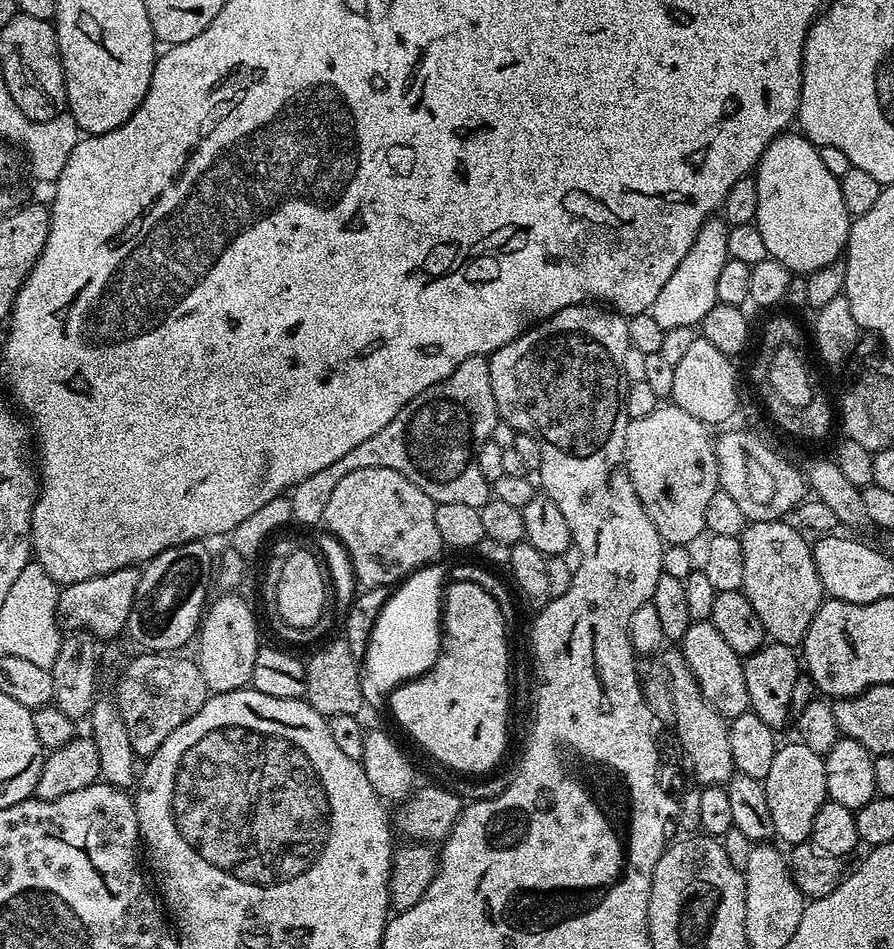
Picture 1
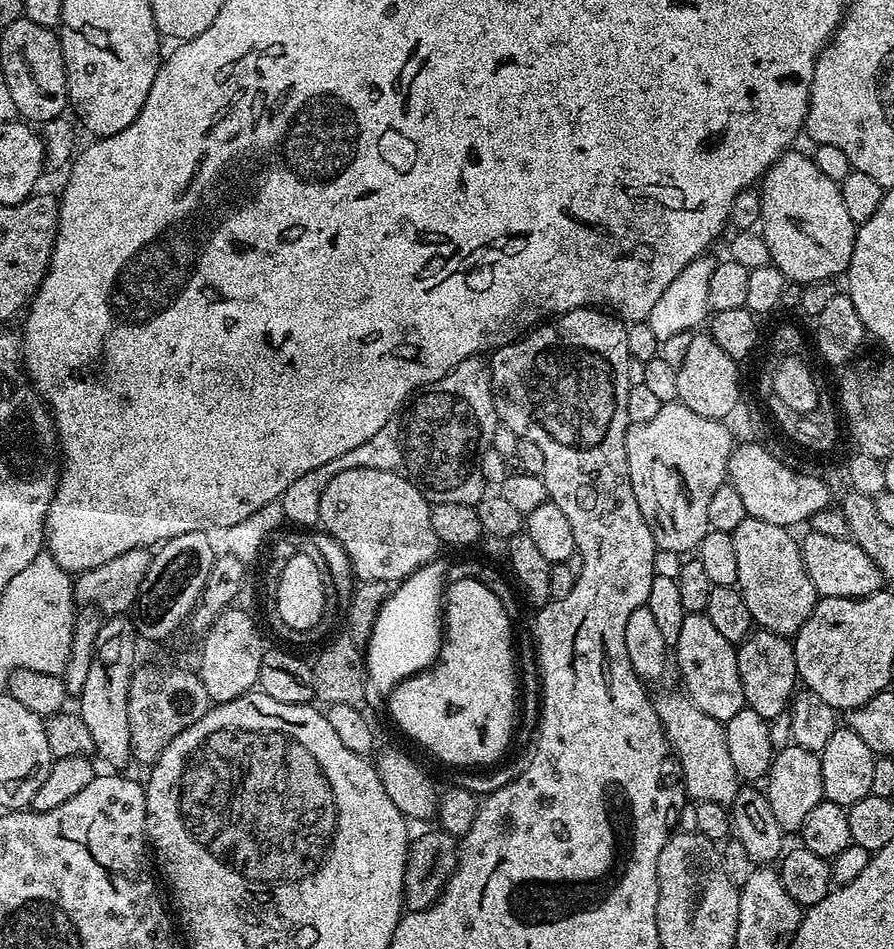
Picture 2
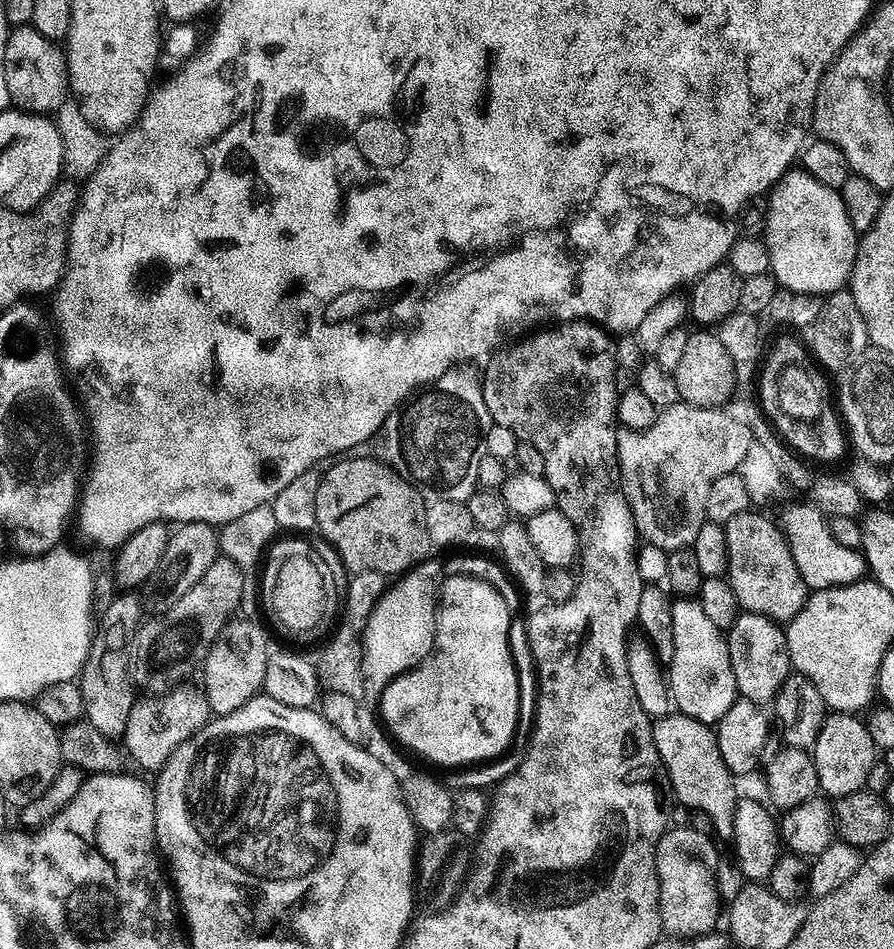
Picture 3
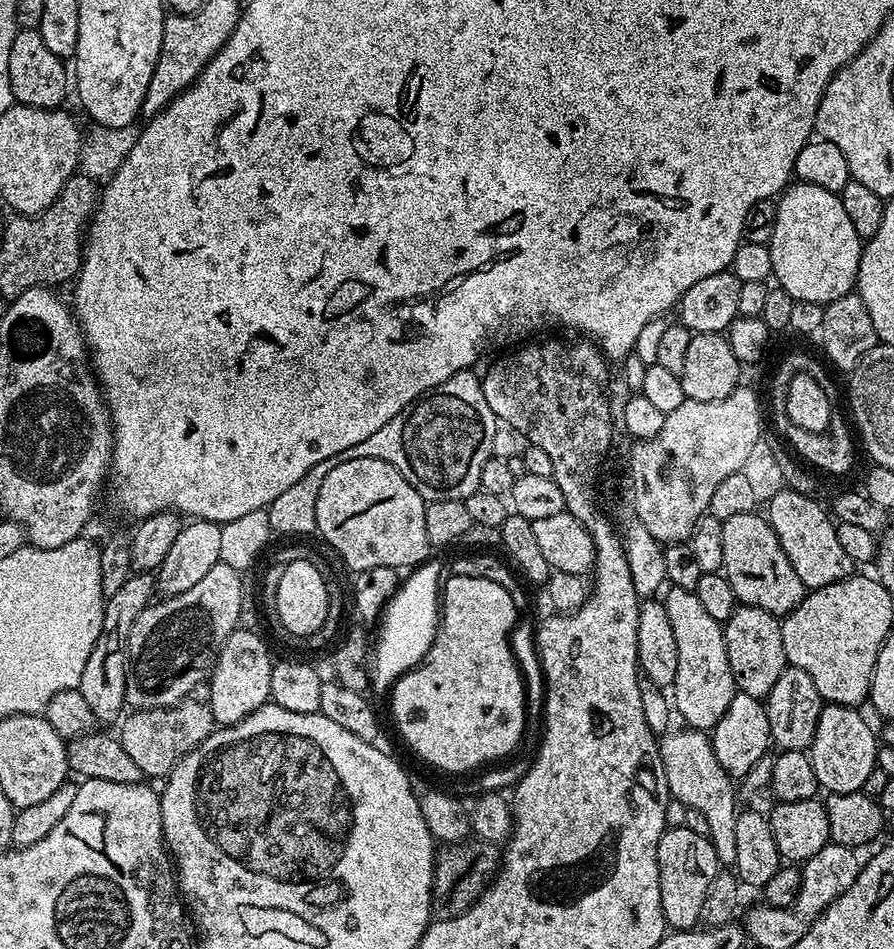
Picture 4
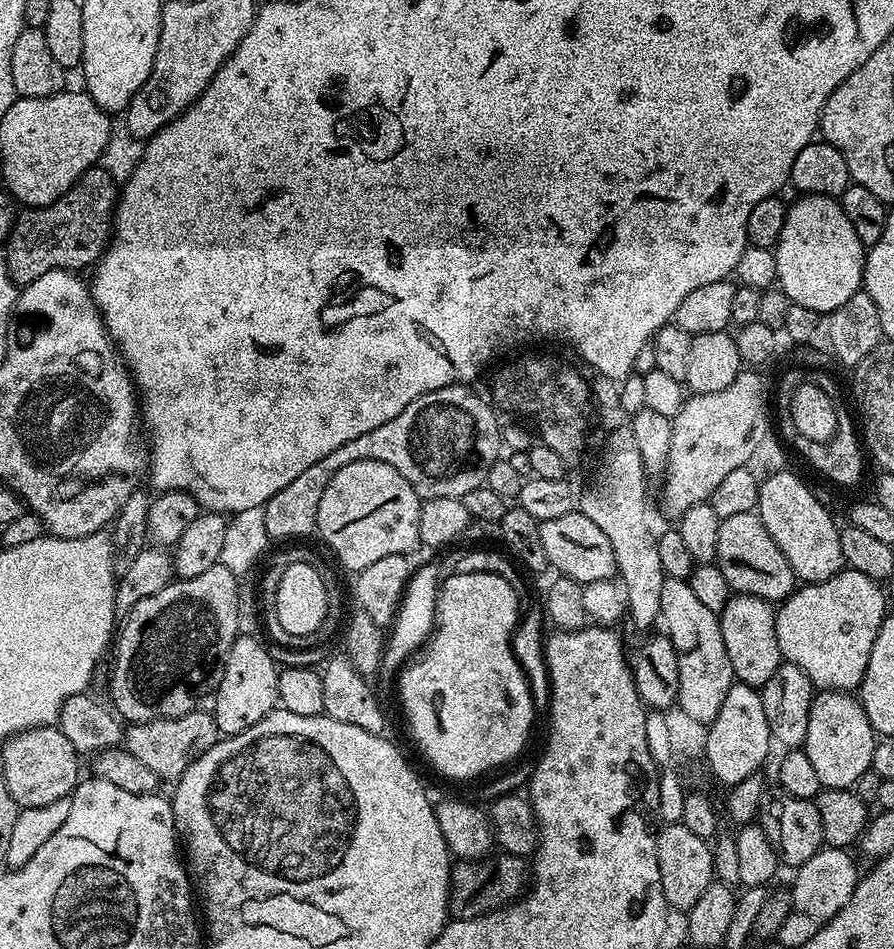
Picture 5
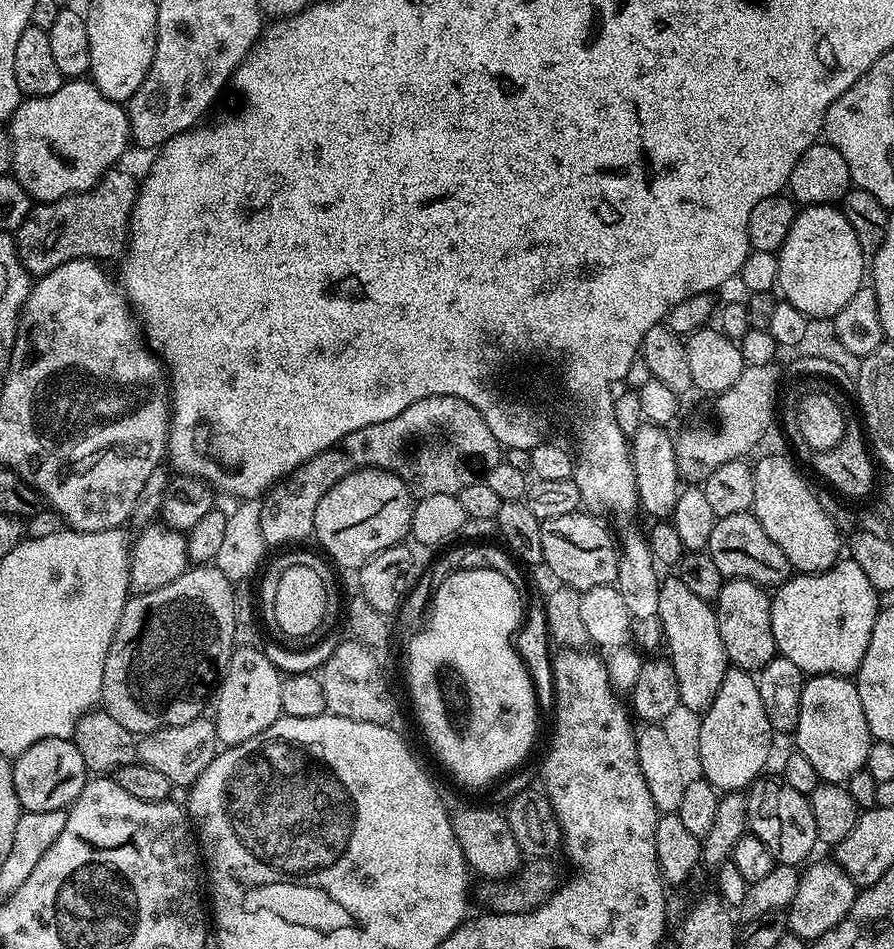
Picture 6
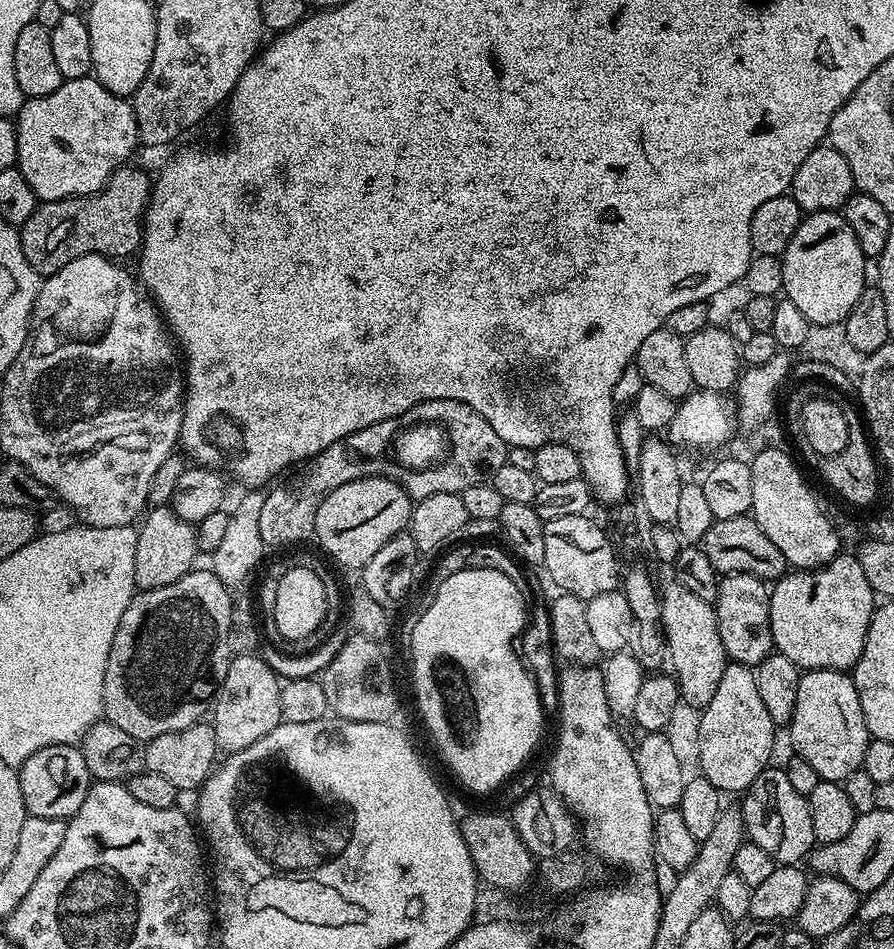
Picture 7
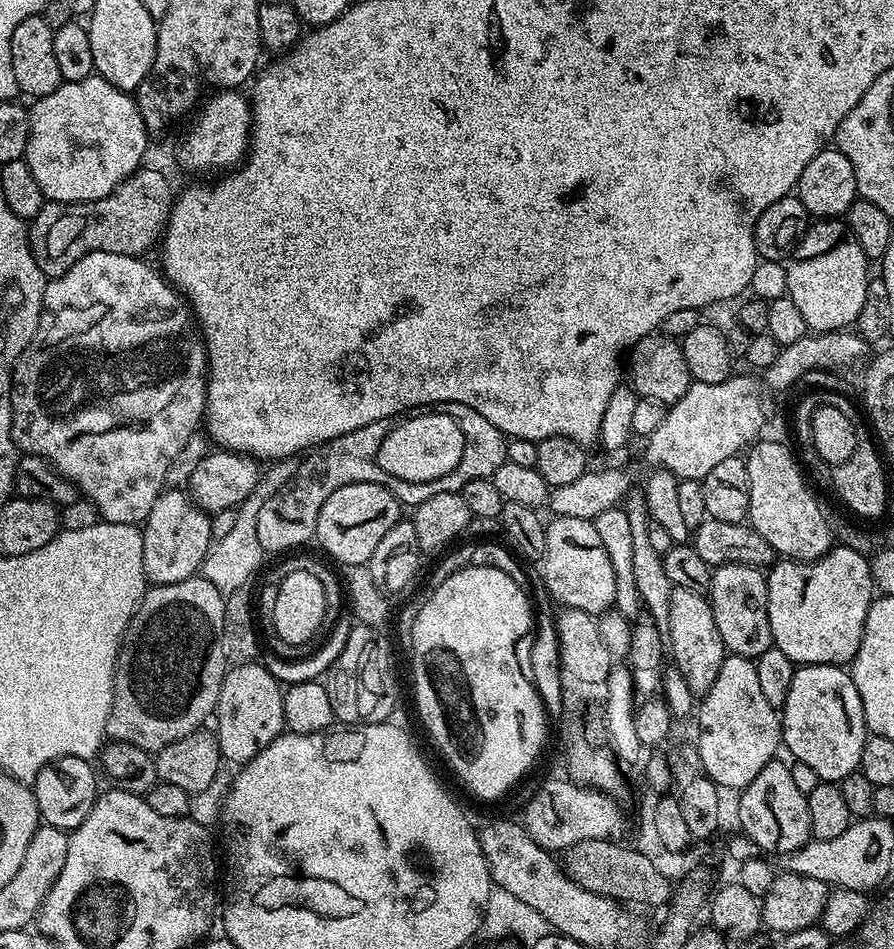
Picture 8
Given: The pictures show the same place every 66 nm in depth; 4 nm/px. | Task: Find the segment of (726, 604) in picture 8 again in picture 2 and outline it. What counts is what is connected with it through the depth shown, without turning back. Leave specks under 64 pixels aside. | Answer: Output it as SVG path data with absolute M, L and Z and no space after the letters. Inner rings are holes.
M753 630L745 640L740 641L736 657L746 707L754 710L754 714L762 714L762 718L769 722L775 722L780 715L781 719L789 711L793 695L798 688L792 640L773 632Z

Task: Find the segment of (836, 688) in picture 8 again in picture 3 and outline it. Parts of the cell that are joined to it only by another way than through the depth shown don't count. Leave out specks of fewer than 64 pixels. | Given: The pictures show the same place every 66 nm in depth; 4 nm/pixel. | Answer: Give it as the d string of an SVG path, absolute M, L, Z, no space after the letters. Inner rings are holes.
M832 712L825 716L824 726L810 755L818 770L820 792L828 798L865 791L870 770L878 762L878 749L874 738L870 738L867 723L859 715L850 712Z

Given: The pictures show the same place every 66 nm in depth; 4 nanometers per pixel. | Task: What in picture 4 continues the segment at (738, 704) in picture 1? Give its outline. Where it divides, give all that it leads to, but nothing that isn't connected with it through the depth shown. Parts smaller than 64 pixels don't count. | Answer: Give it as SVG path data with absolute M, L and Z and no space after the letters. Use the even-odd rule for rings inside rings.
M669 587L663 597L666 614L670 614L670 627L674 629L674 642L678 645L678 668L670 685L675 715L681 716L690 728L711 730L726 714L726 706L738 691L734 674L730 674L730 658L726 658L726 642L721 621L710 618L698 602L695 591Z

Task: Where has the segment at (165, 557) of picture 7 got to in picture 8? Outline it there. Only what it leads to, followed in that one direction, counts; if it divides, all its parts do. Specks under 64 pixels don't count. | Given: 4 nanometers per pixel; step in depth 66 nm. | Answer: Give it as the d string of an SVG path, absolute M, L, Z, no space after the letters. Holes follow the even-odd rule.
M168 488L150 506L150 514L142 525L142 566L153 585L173 584L197 575L212 547L212 516L197 506L187 491Z

